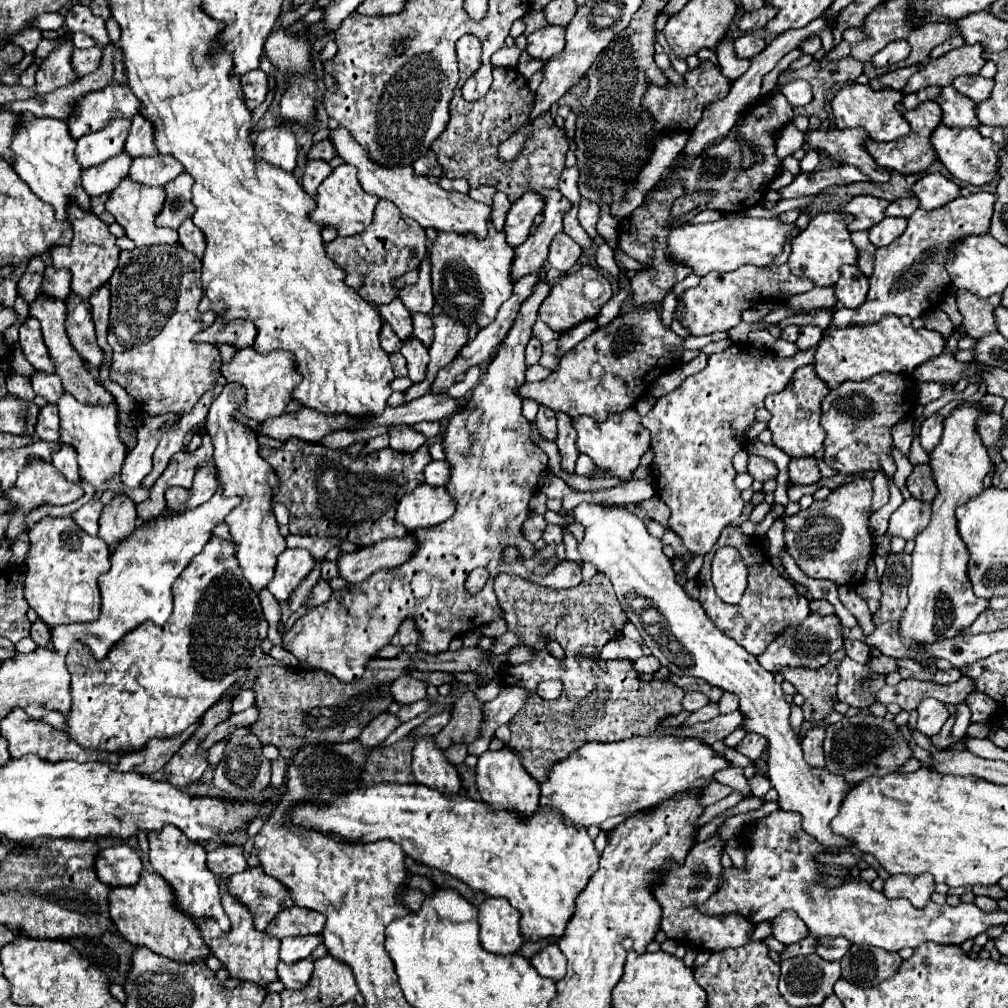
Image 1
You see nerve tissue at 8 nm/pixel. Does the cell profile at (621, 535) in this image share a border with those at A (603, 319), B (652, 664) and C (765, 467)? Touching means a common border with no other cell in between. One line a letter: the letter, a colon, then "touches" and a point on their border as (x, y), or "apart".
A: apart
B: touches (657, 659)
C: apart

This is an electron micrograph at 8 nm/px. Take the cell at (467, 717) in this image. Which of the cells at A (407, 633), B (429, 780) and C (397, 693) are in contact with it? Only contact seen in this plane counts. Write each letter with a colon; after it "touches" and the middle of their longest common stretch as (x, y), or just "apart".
A: apart
B: touches (436, 745)
C: apart

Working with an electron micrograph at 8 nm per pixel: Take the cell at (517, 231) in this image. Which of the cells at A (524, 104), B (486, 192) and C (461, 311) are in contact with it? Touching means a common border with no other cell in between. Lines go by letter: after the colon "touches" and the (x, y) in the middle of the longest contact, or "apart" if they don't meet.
A: touches (535, 193)
B: apart
C: touches (506, 241)

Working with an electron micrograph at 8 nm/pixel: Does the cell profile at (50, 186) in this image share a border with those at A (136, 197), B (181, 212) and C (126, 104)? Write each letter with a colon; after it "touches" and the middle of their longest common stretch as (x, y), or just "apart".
A: apart
B: apart
C: touches (69, 131)

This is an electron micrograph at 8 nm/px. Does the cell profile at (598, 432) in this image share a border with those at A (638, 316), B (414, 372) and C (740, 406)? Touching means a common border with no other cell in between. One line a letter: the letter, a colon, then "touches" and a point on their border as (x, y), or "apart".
A: touches (605, 418)
B: apart
C: touches (648, 432)

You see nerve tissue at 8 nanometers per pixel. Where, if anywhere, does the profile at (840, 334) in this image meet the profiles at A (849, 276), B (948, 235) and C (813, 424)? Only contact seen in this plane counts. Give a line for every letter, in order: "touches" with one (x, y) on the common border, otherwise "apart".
A: apart
B: touches (866, 323)
C: touches (819, 377)

